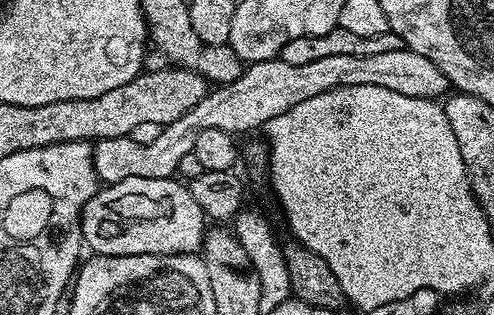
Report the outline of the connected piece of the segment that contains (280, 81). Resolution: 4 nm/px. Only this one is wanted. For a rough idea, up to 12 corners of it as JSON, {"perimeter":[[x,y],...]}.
{"perimeter":[[405,47],[249,63],[145,144],[95,141],[97,181],[175,177],[202,130],[241,134],[342,86],[450,88]]}

